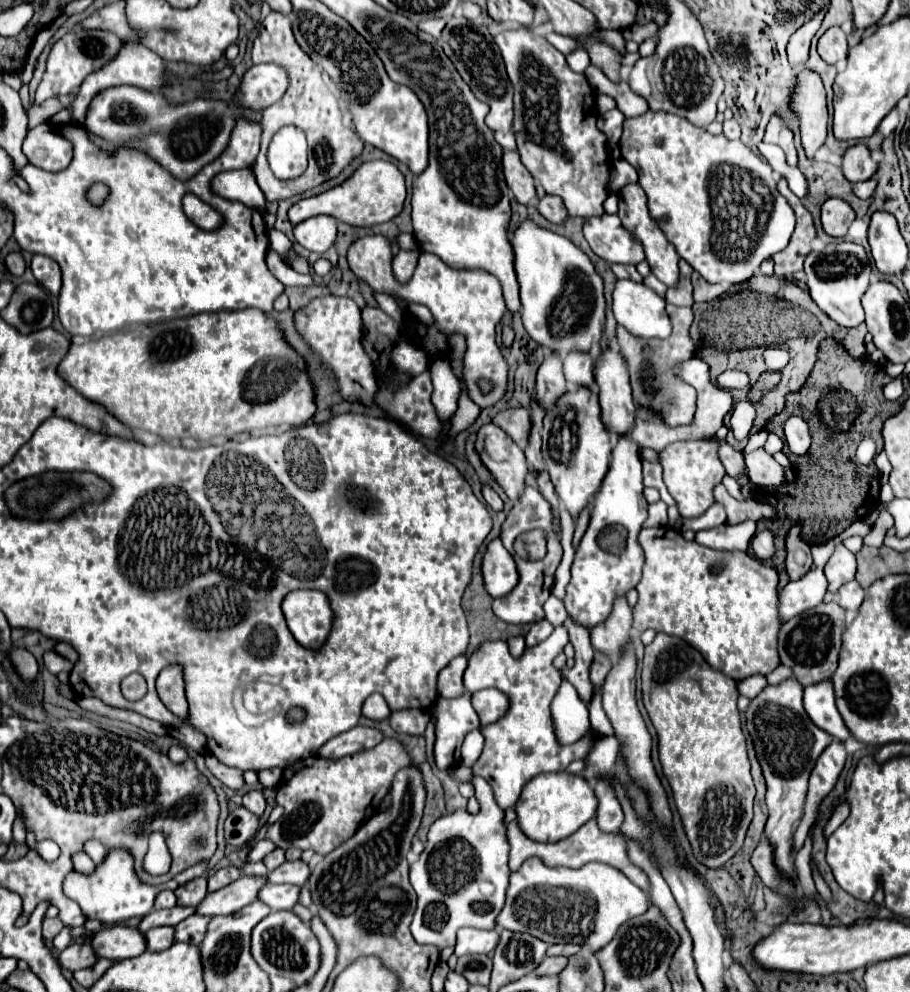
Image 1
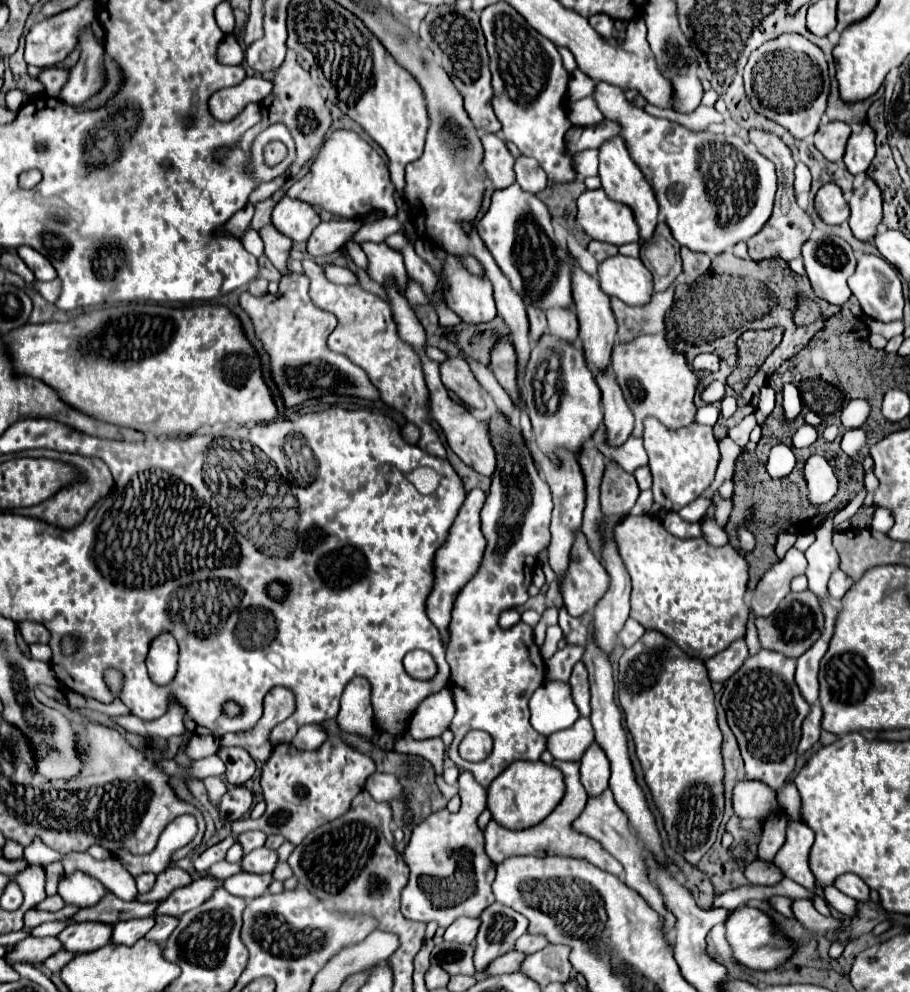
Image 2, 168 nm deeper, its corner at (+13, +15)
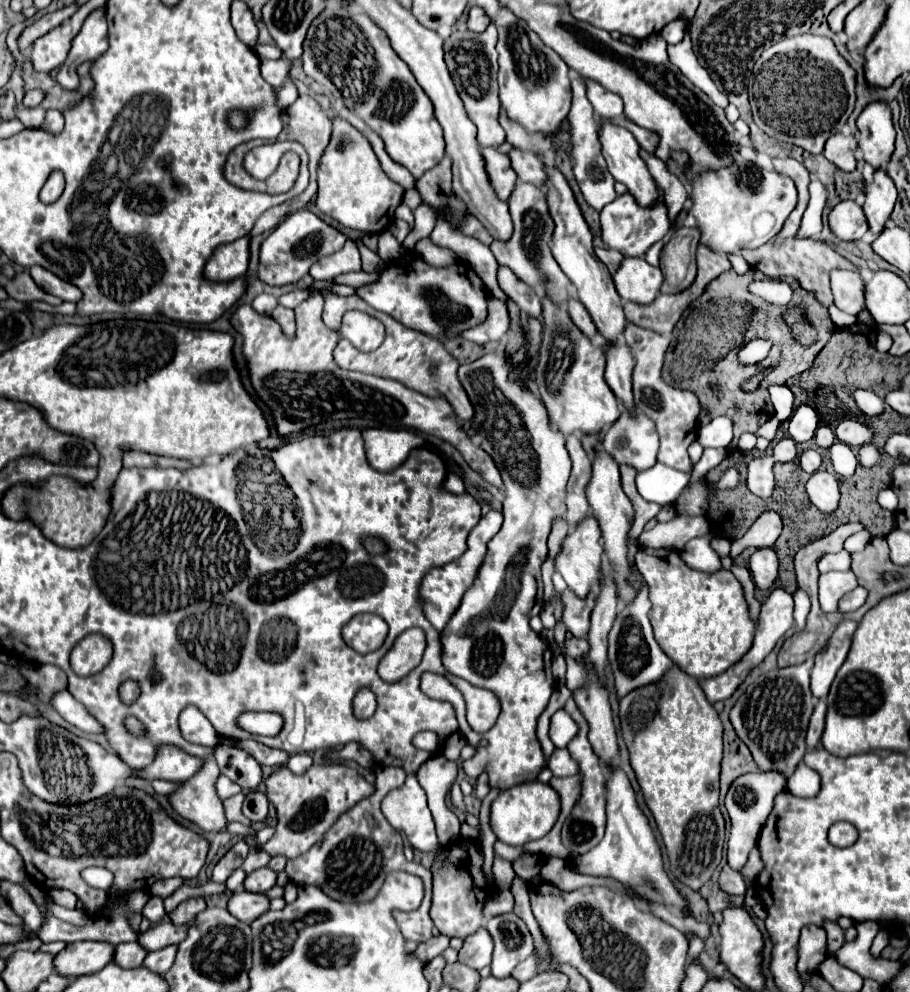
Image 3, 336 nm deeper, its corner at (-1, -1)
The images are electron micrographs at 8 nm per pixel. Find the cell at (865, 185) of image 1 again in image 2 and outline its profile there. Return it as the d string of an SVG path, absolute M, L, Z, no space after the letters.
M868 120L860 122L860 132L852 132L846 144L844 164L848 166L850 174L864 174L874 158L874 130L870 128Z

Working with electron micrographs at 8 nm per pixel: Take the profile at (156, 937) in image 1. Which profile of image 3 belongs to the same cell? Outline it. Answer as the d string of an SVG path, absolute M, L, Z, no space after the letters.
M128 942L128 944L116 946L114 962L120 964L122 968L138 968L138 966L142 966L146 954L148 954L148 950L144 946L140 946L138 942Z

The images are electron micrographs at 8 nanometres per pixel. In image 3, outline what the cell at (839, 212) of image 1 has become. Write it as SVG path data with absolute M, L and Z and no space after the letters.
M844 200L844 204L836 204L828 220L830 220L830 230L840 240L860 240L868 230L864 212L854 200Z

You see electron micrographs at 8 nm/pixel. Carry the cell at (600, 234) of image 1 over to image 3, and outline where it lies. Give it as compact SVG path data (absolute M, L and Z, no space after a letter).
M622 194L600 210L600 228L602 228L602 242L608 248L618 250L620 254L630 258L634 256L642 258L652 244L656 244L666 236L666 232L670 230L670 222L668 222L666 206L662 198L660 198L660 204L656 204L656 208L640 208L638 204L634 204L632 196Z

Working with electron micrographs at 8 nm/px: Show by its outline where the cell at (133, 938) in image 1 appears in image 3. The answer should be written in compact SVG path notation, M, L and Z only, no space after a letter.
M76 942L68 944L62 952L54 956L56 972L62 976L82 976L102 970L114 960L114 946L108 942Z

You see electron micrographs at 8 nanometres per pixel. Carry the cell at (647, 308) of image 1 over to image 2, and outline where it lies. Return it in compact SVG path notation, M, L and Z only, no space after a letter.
M610 256L598 264L598 280L608 296L616 296L628 306L640 306L650 302L652 274L640 258Z

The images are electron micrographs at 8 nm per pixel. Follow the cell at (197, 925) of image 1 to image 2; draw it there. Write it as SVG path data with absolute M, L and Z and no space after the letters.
M158 916L154 928L152 928L144 938L154 940L156 944L162 944L162 942L168 940L168 936L172 934L172 930L174 930L176 926L178 926L178 918L172 918L172 916Z

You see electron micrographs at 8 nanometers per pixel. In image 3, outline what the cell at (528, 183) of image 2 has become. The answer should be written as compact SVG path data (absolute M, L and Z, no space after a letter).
M518 148L510 150L510 160L512 160L512 168L518 174L520 182L530 182L534 186L538 186L542 192L546 192L546 180L548 174L544 170L544 164L540 158L536 158L530 152L522 152Z

